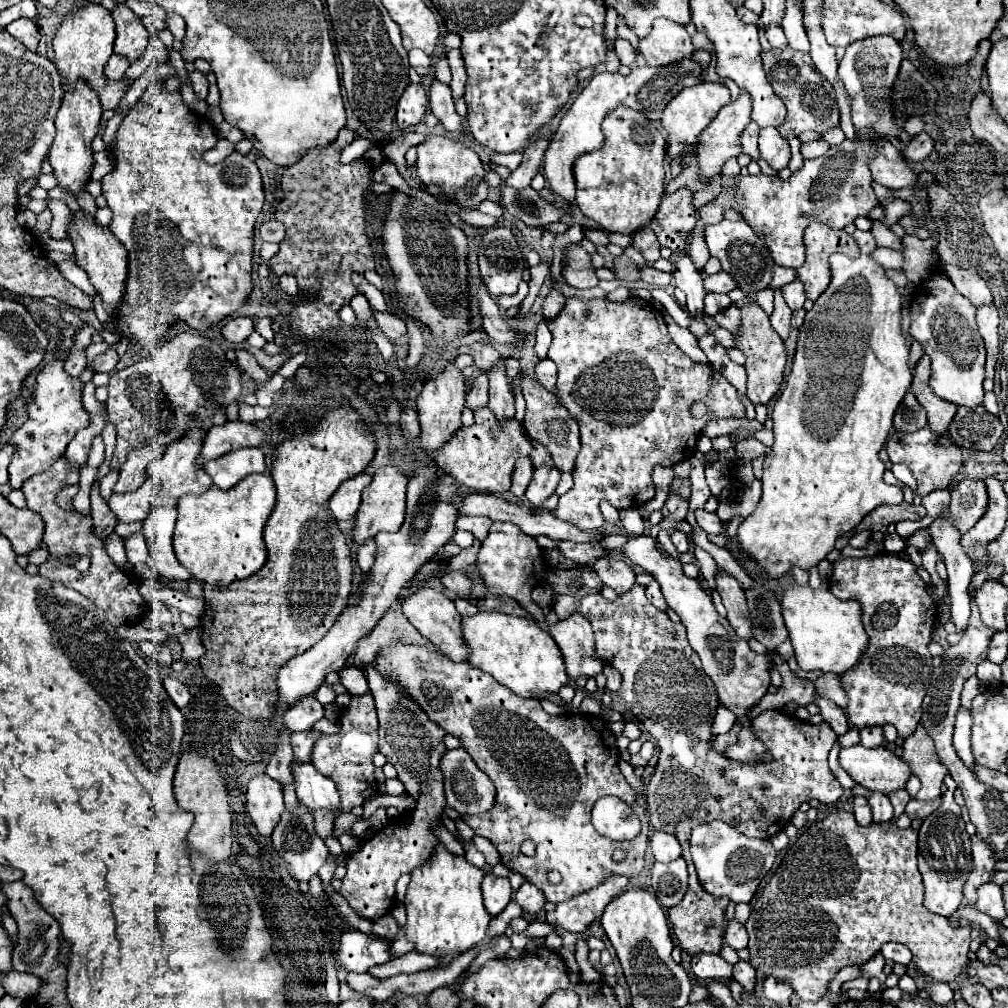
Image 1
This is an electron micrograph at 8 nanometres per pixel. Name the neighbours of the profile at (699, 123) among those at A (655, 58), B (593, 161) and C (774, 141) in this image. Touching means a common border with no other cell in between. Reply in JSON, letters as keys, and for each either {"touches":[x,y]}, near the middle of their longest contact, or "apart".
{"A":"apart","B":{"touches":[665,138]},"C":"apart"}

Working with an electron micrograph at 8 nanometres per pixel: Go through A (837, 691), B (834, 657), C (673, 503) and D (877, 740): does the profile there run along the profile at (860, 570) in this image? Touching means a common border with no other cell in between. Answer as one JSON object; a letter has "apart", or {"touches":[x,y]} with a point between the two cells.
{"A":{"touches":[845,691]},"B":{"touches":[862,621]},"C":"apart","D":{"touches":[870,725]}}

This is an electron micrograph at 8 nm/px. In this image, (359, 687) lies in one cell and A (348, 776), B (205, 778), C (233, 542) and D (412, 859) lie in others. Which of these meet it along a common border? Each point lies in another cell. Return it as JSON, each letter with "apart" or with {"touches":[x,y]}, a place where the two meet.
{"A":{"touches":[361,694]},"B":"apart","C":"apart","D":{"touches":[366,680]}}

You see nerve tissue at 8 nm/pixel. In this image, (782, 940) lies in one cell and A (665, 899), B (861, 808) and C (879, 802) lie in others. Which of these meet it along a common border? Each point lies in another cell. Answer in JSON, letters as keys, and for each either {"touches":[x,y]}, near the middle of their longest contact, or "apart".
{"A":"apart","B":{"touches":[857,822]},"C":{"touches":[883,823]}}

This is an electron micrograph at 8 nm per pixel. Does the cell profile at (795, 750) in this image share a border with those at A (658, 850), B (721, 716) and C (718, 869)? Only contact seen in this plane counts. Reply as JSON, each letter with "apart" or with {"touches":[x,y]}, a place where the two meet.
{"A":{"touches":[674,836]},"B":{"touches":[712,722]},"C":{"touches":[692,859]}}

